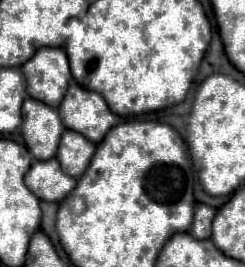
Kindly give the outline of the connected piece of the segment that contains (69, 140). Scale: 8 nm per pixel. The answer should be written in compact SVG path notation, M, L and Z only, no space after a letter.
M67 129L63 133L63 139L59 141L59 149L55 157L59 159L63 171L67 171L67 175L77 179L87 169L93 153L95 153L95 143L91 143L77 131Z

